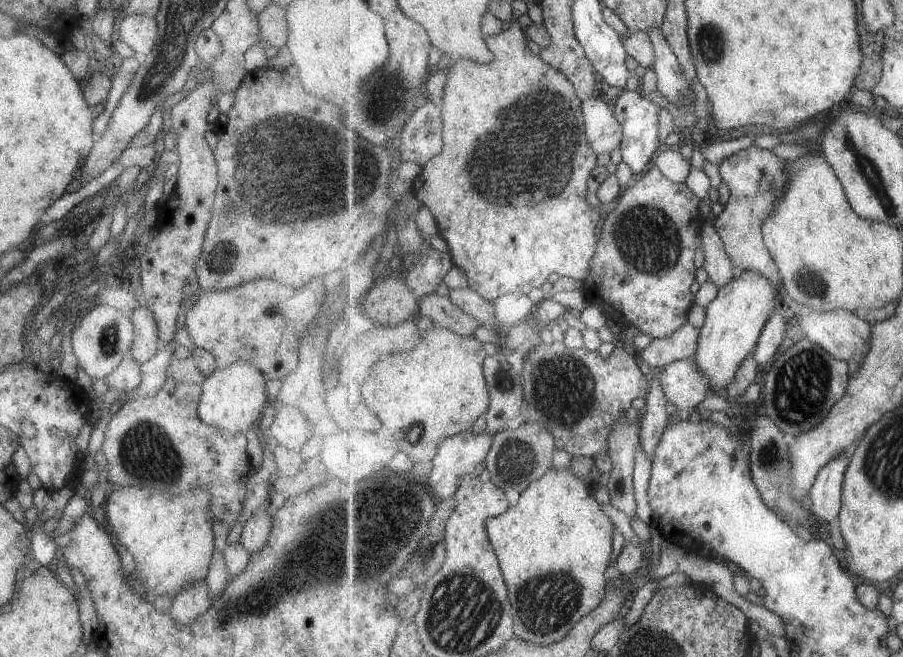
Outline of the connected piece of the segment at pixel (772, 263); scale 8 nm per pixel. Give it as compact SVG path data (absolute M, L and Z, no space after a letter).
M751 146L739 152L718 166L722 182L730 188L730 199L724 211L717 217L714 226L717 228L727 254L731 256L738 275L745 272L759 272L778 287L782 277L776 261L771 256L763 240L763 222L775 212L775 204L787 190L787 172L785 160L773 154L771 149Z

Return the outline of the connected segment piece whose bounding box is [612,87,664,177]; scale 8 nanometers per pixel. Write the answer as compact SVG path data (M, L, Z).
M632 87L617 98L616 102L612 104L616 118L623 124L624 138L621 144L622 161L629 166L633 176L640 177L641 171L655 151L664 147L659 143L659 104L651 102L640 90Z

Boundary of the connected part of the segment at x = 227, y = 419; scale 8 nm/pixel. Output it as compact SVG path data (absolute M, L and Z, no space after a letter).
M236 361L226 368L218 367L204 378L200 385L201 397L197 404L197 417L206 426L221 428L227 432L245 433L249 428L256 429L267 406L264 376L251 364Z

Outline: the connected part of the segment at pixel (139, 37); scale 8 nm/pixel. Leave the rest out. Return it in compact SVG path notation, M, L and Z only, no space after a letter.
M127 15L119 23L119 39L133 49L137 58L145 56L154 48L157 24L149 16Z

